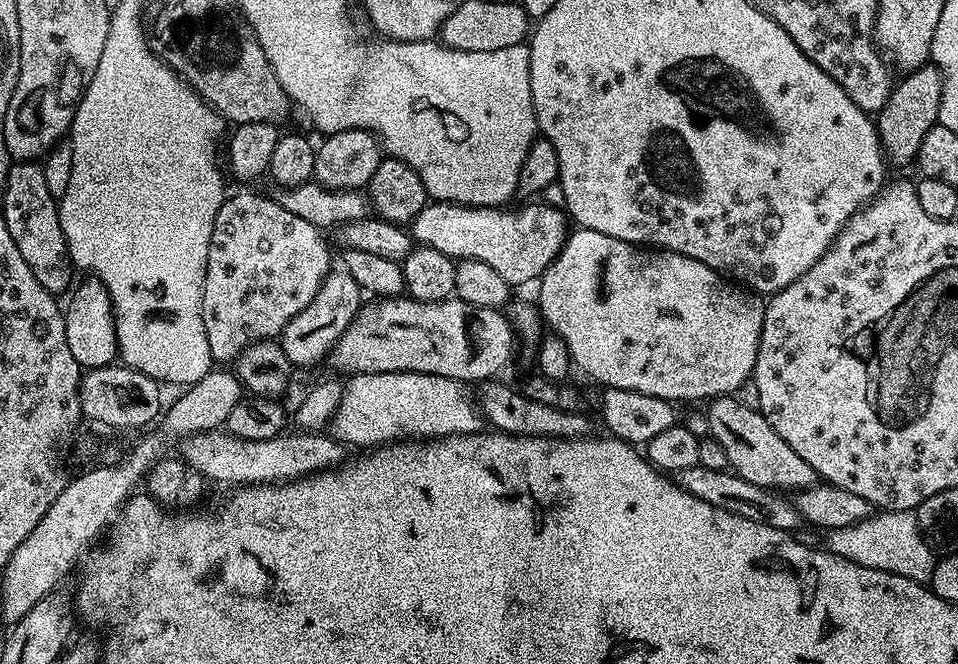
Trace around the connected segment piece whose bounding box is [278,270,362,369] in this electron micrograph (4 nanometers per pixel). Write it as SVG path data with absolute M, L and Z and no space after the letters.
M343 270L329 271L306 310L299 312L278 337L278 343L290 364L297 369L308 368L318 363L323 356L325 359L350 322L359 314L361 307L362 293L358 282L354 282L354 278L350 278L350 274Z

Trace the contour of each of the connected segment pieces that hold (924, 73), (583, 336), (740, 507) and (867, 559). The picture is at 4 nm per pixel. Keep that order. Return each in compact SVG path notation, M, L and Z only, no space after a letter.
M923 66L909 71L904 81L893 87L886 106L875 117L874 123L880 133L880 147L884 150L887 163L908 164L920 155L922 138L936 127L940 119L942 102L942 77L935 66Z
M577 227L569 231L560 253L554 258L552 265L547 268L538 281L538 302L536 301L541 319L551 327L549 328L567 346L573 365L579 368L601 387L636 390L638 393L649 394L682 404L684 400L713 400L718 396L737 393L741 385L751 375L754 362L757 360L757 348L760 345L762 322L765 318L765 301L755 293L732 283L721 273L716 272L705 263L697 259L686 258L674 251L664 249L643 248L630 244L625 240L610 238L606 234L598 234L598 230Z
M695 464L690 466L690 470L682 470L675 473L676 485L684 491L694 494L694 498L702 498L702 502L710 502L710 506L726 510L730 514L738 514L742 518L750 518L750 522L762 522L762 526L774 526L774 530L782 530L783 532L795 533L796 527L801 527L802 517L795 503L792 503L782 497L779 491L771 488L763 488L762 486L754 486L754 482L746 482L740 476L731 470L719 472L718 470L706 470L706 466Z
M881 511L854 526L829 529L825 536L825 551L868 569L898 574L924 584L931 581L936 568L935 551L925 542L913 511Z

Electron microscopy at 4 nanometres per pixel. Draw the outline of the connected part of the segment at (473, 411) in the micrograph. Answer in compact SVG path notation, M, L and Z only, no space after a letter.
M359 372L353 373L341 387L340 402L336 409L335 415L332 416L332 421L329 424L328 430L332 438L345 446L366 446L373 448L383 446L393 442L404 442L409 438L443 438L446 436L469 436L472 432L481 431L482 417L475 399L468 397L468 392L463 383L459 380L451 380L445 376L435 376L434 374L422 374L421 372Z

